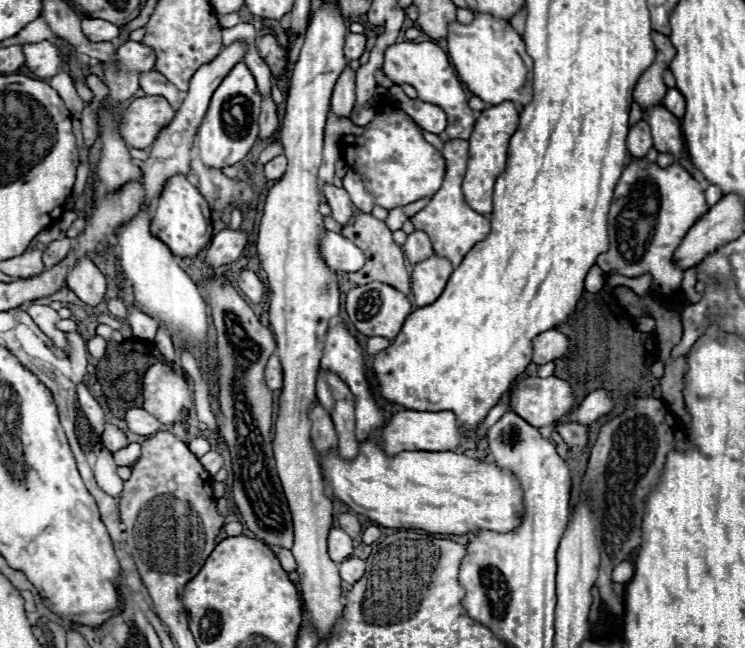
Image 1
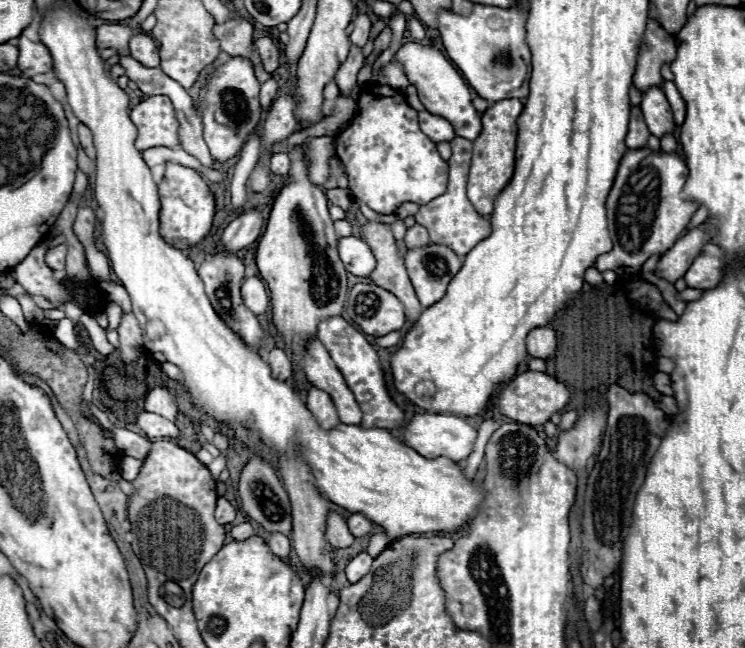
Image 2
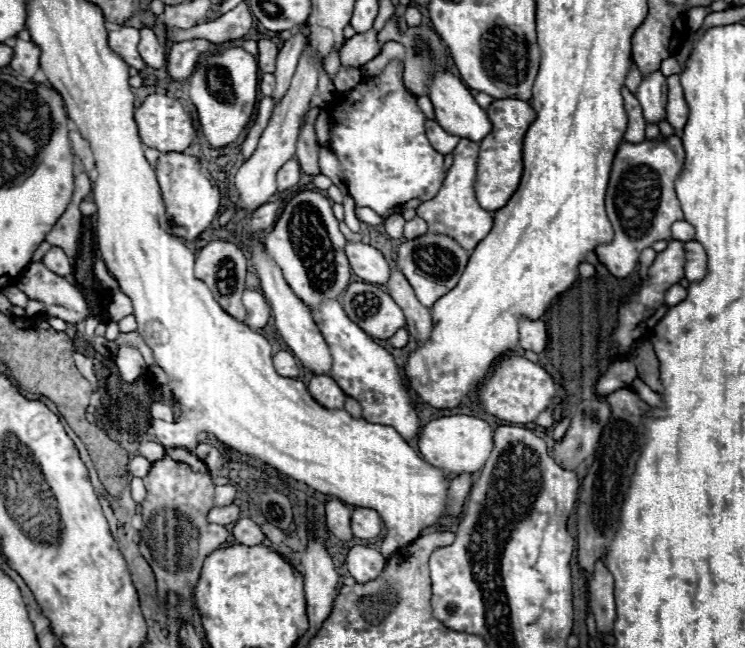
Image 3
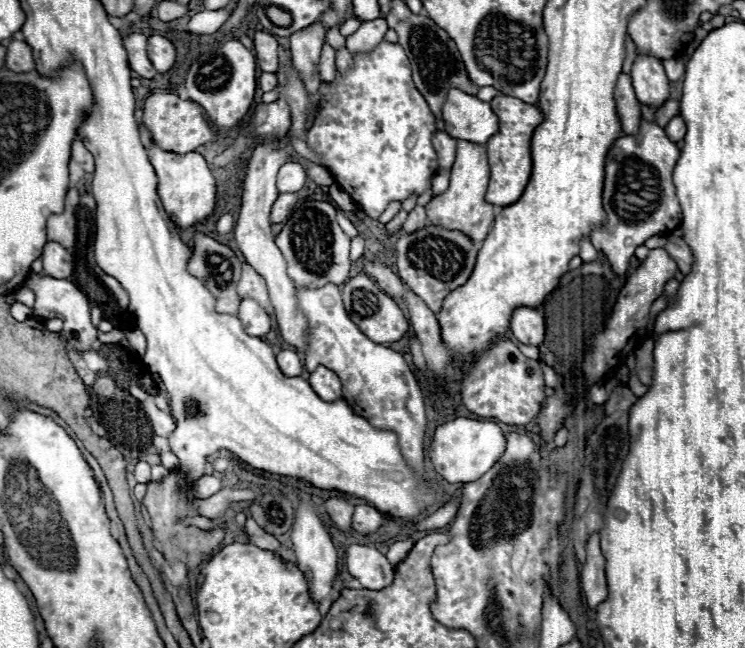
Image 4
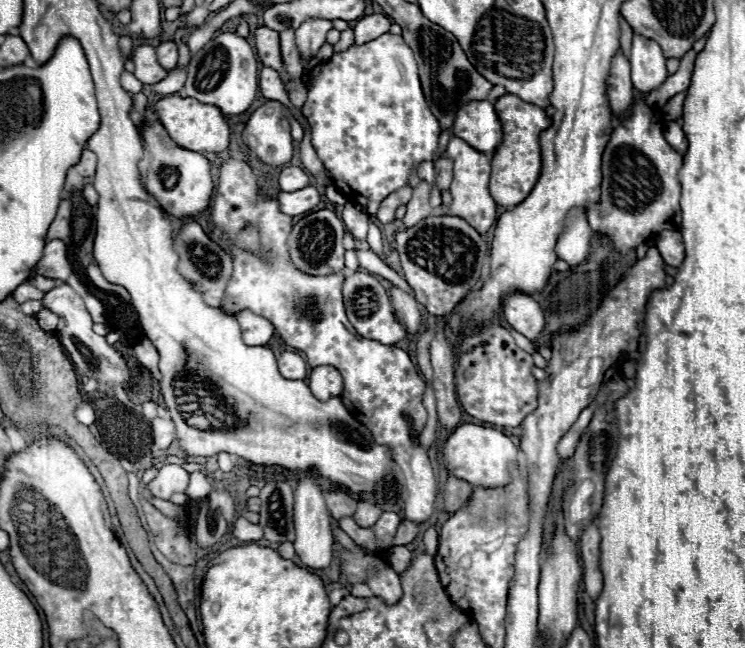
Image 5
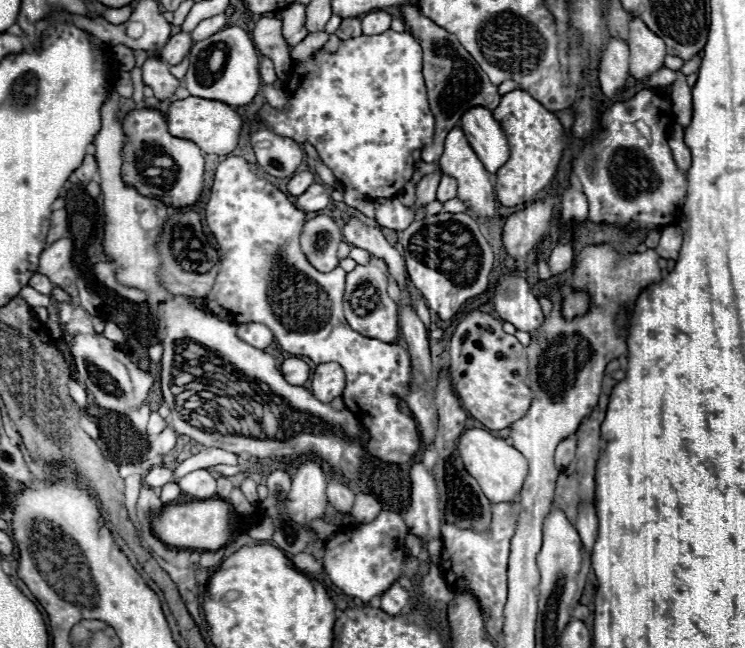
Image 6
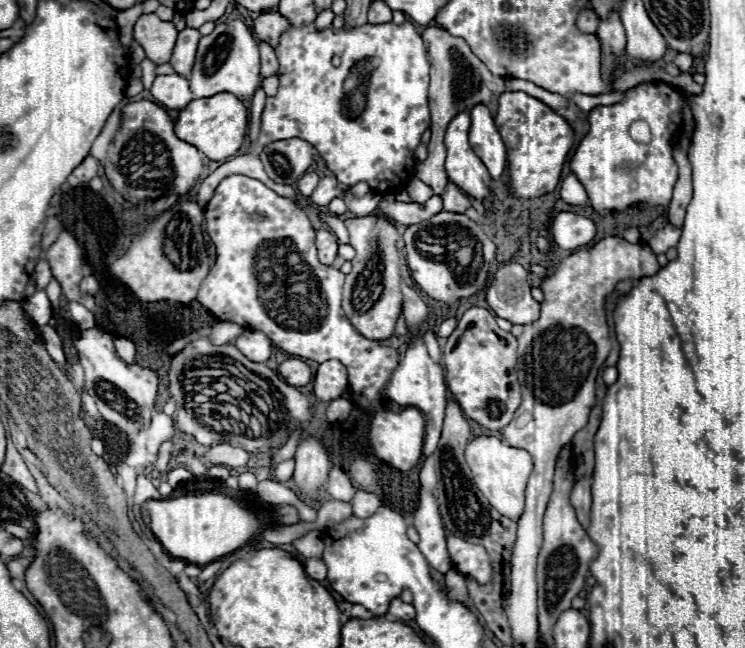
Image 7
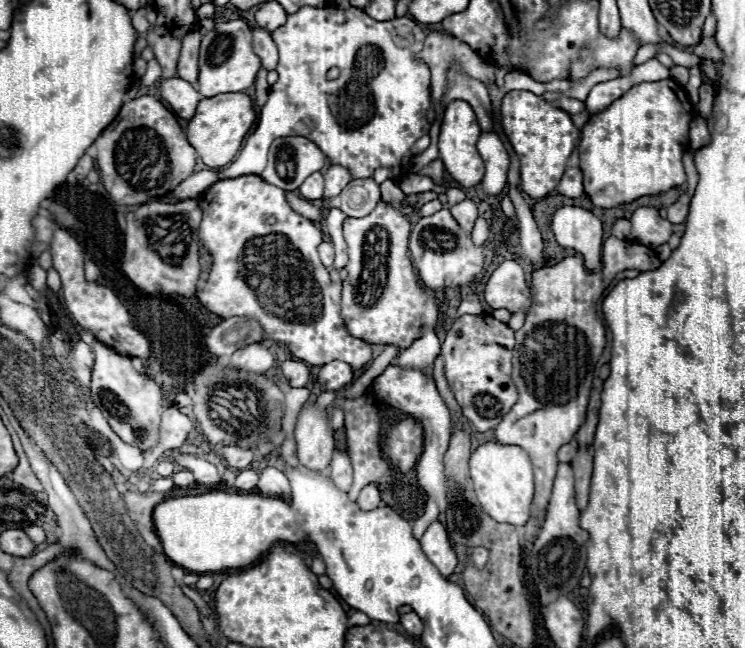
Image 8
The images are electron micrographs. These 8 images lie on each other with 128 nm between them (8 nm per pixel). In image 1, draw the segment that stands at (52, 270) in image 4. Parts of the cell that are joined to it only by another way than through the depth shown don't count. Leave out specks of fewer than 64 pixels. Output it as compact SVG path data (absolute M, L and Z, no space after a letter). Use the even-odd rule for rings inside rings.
M62 238L62 240L54 240L46 250L44 250L44 266L50 268L54 264L58 264L60 260L64 260L64 256L72 250L72 240L70 238Z

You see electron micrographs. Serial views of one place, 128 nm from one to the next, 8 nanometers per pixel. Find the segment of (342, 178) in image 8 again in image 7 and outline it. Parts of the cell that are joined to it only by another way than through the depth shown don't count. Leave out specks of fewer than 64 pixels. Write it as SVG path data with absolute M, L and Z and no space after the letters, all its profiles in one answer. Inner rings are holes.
M324 176L324 178L320 180L320 184L316 186L316 190L312 192L310 202L312 202L312 204L316 204L316 206L328 206L328 204L330 204L330 200L332 200L332 198L336 198L336 196L340 196L340 194L342 194L342 190L338 188L336 178Z

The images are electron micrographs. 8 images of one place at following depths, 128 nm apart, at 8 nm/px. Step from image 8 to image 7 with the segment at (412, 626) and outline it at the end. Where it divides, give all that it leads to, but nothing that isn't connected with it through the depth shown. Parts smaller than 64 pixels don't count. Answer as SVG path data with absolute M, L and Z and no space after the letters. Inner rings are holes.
M392 598L392 600L390 600L388 612L394 614L396 618L400 618L400 620L410 620L410 618L414 618L414 614L416 614L416 612L414 612L414 606L402 602L400 598Z

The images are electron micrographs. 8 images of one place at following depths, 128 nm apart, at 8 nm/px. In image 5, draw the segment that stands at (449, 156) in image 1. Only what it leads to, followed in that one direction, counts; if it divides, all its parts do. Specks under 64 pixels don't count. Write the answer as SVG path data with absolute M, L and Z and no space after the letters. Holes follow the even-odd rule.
M452 136L446 148L446 154L454 160L454 180L450 184L452 204L444 212L446 216L460 216L472 224L480 234L486 234L490 226L496 222L496 202L492 200L488 192L488 180L490 180L490 156L474 150L464 140Z

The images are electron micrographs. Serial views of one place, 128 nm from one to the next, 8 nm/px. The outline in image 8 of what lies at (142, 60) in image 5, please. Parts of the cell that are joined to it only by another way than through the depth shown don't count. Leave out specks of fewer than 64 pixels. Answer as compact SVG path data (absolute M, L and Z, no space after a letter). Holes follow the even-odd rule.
M180 78L172 80L160 80L160 98L170 104L170 108L184 120L190 120L194 116L196 104L200 102L200 94L192 84Z

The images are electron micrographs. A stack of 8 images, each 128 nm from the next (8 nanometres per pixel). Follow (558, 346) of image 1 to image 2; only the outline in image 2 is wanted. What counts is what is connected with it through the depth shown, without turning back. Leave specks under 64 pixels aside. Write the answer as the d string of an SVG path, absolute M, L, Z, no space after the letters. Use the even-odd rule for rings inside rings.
M536 328L536 330L532 330L528 334L526 346L528 346L528 354L532 358L546 360L548 356L552 356L556 352L556 348L558 348L558 336L550 328Z

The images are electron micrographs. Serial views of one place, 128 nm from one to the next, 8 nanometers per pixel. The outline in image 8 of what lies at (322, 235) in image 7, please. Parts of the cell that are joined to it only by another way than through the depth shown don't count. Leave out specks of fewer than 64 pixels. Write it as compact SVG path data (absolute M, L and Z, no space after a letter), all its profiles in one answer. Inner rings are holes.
M322 242L322 244L318 246L318 252L320 252L322 264L324 264L326 268L330 268L332 262L334 262L334 246L332 246L330 242Z

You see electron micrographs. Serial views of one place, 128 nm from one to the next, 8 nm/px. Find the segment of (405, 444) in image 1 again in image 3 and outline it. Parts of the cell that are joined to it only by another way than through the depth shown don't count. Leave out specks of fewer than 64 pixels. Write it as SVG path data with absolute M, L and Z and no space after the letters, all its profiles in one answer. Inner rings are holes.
M442 416L424 424L418 434L418 450L426 462L436 468L446 470L448 474L464 474L464 472L478 472L492 450L492 436L494 430L480 418L474 416Z

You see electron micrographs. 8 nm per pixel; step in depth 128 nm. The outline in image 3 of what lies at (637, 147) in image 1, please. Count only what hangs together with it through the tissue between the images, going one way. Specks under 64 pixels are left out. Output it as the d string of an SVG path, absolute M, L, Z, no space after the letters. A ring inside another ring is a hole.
M628 88L622 90L622 96L624 96L626 112L628 112L628 130L626 130L624 140L628 140L632 144L638 144L640 140L644 140L644 128L646 128L642 108L640 108L640 102L636 100L636 96L628 92Z

